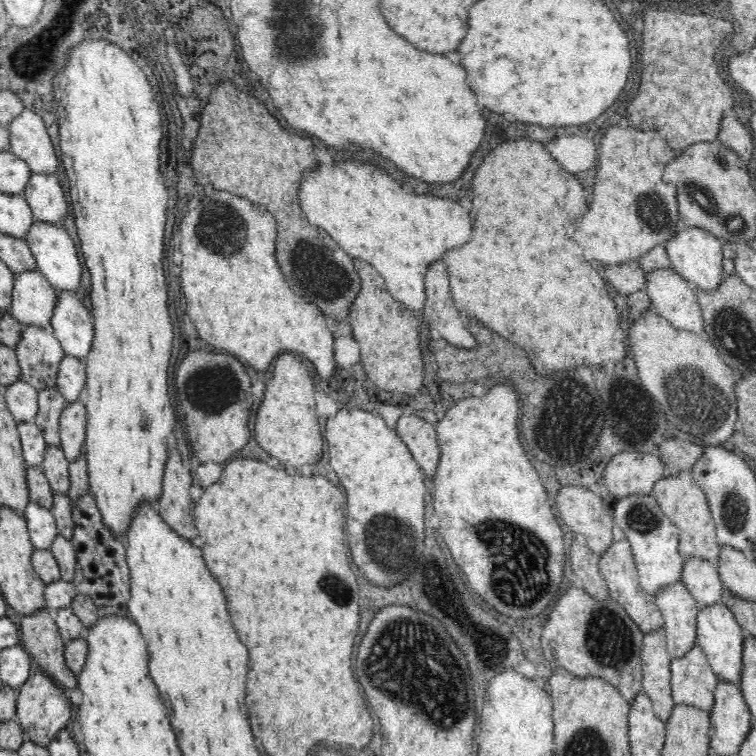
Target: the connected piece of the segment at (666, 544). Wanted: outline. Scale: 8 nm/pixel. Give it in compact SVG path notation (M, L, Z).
M632 495L615 498L610 505L614 526L620 527L630 543L638 578L644 593L654 595L662 586L681 582L685 556L678 550L680 533L664 514L651 495Z

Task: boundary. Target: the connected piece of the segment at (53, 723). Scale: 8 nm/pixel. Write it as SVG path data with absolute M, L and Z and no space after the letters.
M40 672L30 676L17 690L17 694L15 717L24 732L26 740L34 741L40 746L47 747L48 743L60 730L69 728L68 725L71 721L70 705L72 701L49 675Z

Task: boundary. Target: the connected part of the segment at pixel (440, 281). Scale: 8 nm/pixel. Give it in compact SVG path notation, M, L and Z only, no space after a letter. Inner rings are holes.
M432 262L428 266L424 286L426 302L422 317L428 321L430 328L439 331L440 336L454 347L467 350L477 347L476 339L468 331L463 312L454 306L444 262Z

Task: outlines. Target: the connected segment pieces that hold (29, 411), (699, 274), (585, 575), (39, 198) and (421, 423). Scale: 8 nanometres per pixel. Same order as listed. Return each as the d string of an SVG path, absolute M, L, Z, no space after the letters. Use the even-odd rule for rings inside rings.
M22 378L3 388L6 406L17 423L35 421L39 409L37 391Z
M683 226L682 230L664 244L671 262L670 268L686 281L694 283L700 291L712 291L726 278L722 269L724 254L721 245L721 240L708 230L687 226Z
M576 538L570 547L570 564L574 574L582 580L583 588L600 602L610 597L608 585L600 574L600 555Z
M32 173L22 194L30 205L35 221L64 226L68 204L56 175Z
M405 410L398 418L395 431L407 444L424 476L433 478L440 458L440 445L435 426Z

